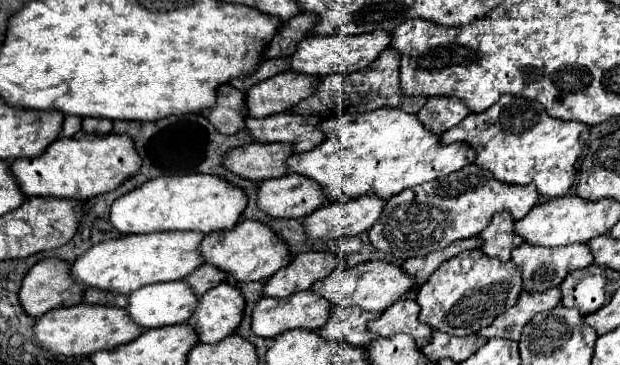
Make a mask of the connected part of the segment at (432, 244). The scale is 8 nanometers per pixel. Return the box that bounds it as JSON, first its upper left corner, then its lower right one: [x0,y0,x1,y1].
[370,164,540,260]

